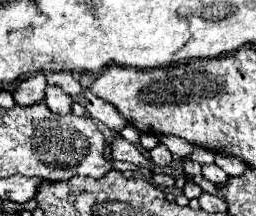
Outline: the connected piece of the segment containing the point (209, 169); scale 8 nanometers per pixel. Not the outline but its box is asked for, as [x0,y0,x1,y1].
[203,164,227,186]

